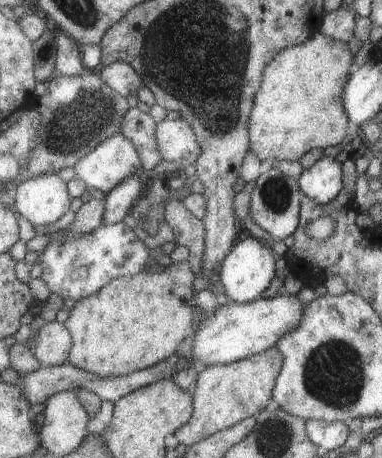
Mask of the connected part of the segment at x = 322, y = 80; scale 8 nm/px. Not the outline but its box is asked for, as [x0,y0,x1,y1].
[249,32,353,161]

